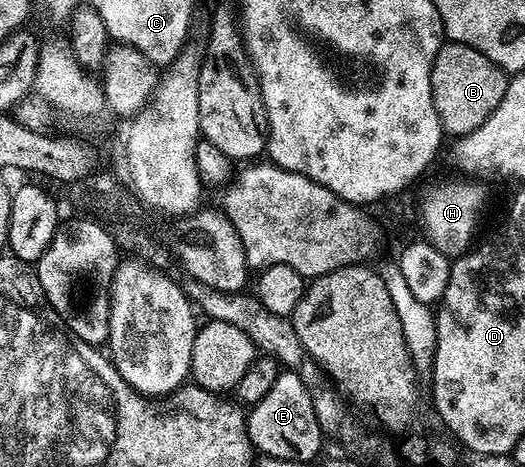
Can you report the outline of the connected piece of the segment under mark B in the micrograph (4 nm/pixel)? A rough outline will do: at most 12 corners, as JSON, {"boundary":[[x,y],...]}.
{"boundary":[[442,44],[431,95],[450,138],[503,103],[509,77],[487,55]]}

